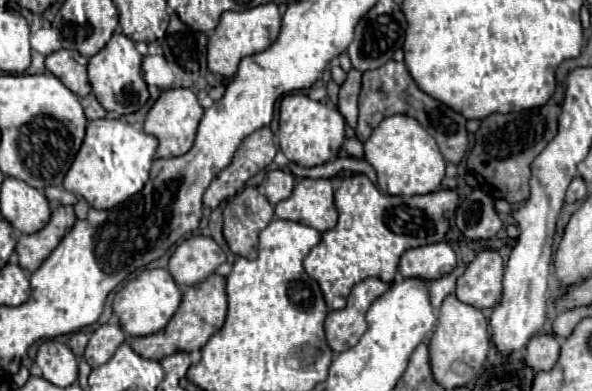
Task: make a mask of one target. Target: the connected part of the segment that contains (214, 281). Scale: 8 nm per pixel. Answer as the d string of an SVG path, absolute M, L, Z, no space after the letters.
M212 275L206 281L192 285L184 291L182 303L168 325L152 335L146 337L126 337L126 343L144 359L164 359L176 351L196 351L206 345L206 341L224 325L226 319L226 279L222 275Z

